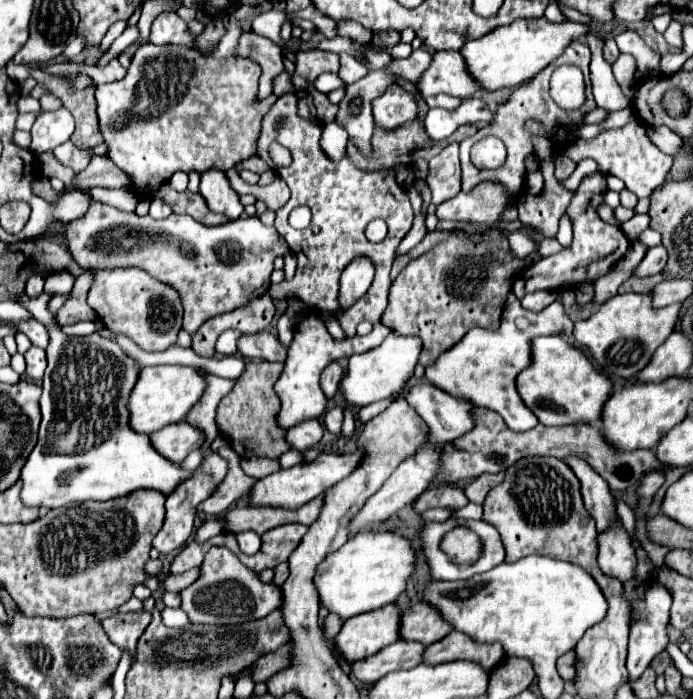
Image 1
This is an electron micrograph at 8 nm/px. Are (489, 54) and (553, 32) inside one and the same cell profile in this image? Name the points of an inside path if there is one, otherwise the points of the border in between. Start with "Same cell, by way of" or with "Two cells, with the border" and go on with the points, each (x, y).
Same cell, by way of (521, 52)

